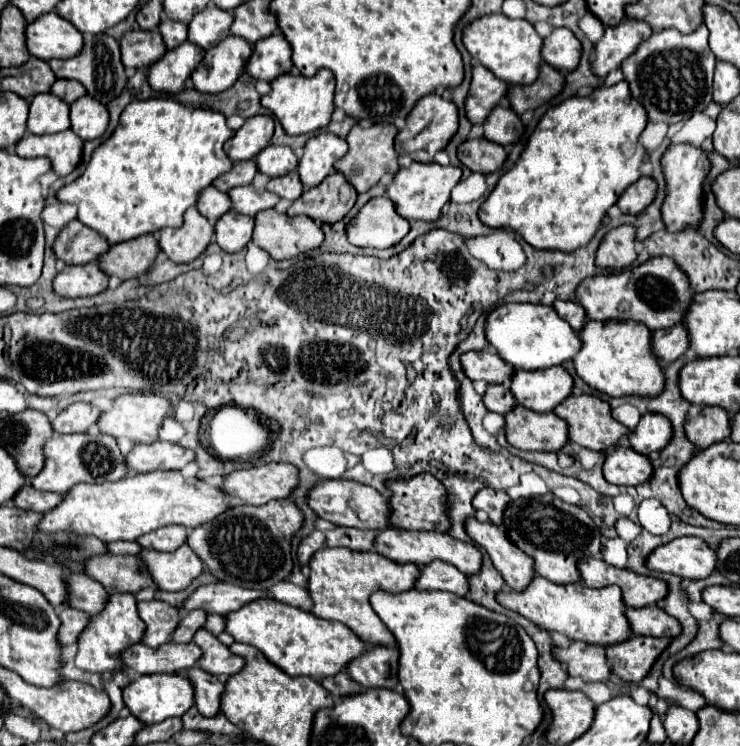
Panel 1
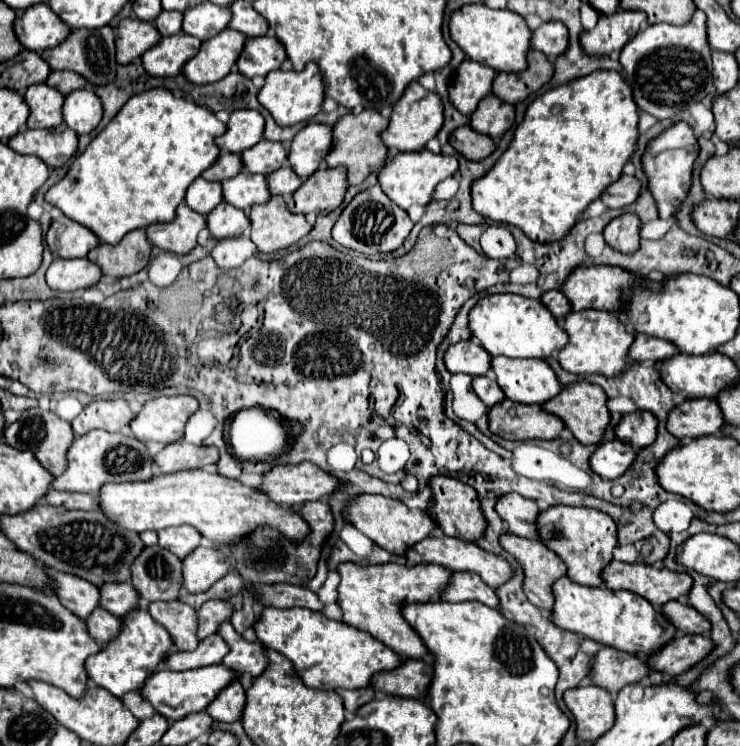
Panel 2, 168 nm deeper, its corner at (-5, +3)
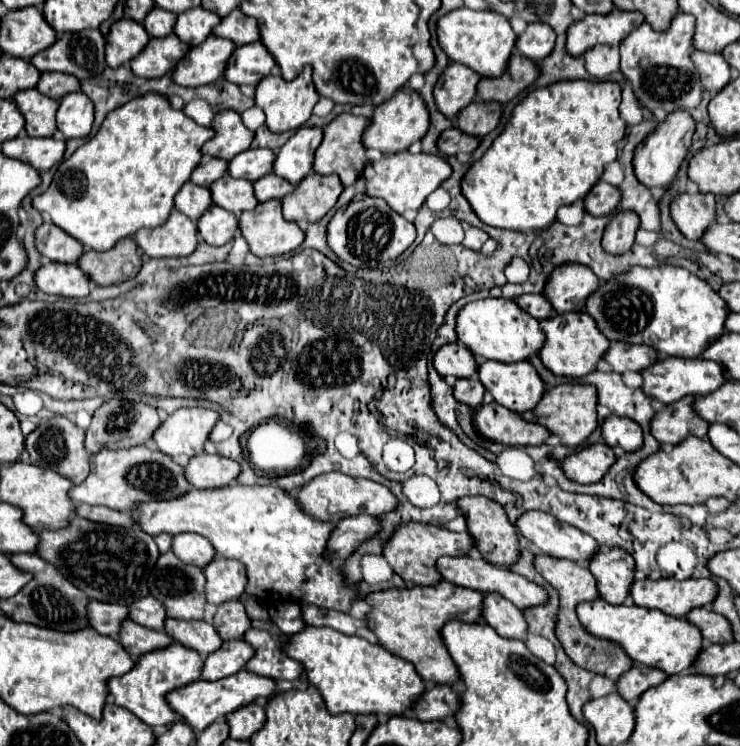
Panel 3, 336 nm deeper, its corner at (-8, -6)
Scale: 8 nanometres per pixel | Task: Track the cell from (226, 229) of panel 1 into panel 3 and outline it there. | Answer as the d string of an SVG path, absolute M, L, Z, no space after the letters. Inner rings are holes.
M210 206L198 220L198 232L210 246L224 246L238 232L238 218L220 206Z

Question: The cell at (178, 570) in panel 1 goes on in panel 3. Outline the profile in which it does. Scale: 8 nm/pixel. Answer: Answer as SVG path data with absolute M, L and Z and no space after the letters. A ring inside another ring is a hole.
M216 556L210 564L202 568L206 576L206 602L222 604L226 600L236 600L244 592L246 586L246 570L238 560L228 560L224 556Z

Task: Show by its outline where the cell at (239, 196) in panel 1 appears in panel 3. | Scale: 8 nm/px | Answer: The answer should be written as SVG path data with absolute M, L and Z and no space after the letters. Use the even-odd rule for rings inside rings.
M228 174L210 186L210 194L212 194L212 202L216 206L220 206L236 216L258 206L252 182L238 180Z

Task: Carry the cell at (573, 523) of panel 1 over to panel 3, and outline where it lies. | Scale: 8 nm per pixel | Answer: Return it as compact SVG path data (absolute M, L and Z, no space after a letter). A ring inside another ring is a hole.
M614 546L608 552L600 548L588 560L588 570L596 578L598 594L608 604L622 604L628 596L628 582L634 578L634 558Z

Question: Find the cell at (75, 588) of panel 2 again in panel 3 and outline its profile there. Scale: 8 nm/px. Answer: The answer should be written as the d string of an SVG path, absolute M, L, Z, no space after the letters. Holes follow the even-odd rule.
M88 602L88 622L98 634L116 636L120 630L120 622L128 618L128 608L120 604L108 604L108 602Z

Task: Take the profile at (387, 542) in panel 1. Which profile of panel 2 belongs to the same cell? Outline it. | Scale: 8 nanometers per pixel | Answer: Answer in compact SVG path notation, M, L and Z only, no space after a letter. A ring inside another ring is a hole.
M429 537L427 541L419 541L417 545L413 545L407 551L407 561L411 565L437 563L437 565L449 569L449 571L471 571L471 573L477 573L493 589L501 587L503 583L507 583L513 577L513 567L503 557L487 553L479 545L469 543L469 541L461 541L461 539L455 539L455 537Z

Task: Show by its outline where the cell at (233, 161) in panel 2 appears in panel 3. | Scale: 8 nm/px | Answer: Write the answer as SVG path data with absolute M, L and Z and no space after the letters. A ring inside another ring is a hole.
M204 158L202 164L194 170L192 174L192 182L198 186L208 188L212 182L216 182L216 178L222 178L224 174L228 174L228 162L220 160L220 158Z

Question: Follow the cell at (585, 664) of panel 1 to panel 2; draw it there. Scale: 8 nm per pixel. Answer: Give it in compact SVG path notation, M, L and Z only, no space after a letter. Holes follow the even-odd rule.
M603 647L593 657L593 683L617 695L625 685L637 683L649 675L649 665L631 653L621 653L613 647Z

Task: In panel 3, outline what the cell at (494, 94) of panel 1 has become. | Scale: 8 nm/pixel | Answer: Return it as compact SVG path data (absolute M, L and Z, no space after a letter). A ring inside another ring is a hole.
M450 64L444 74L440 76L440 82L436 84L434 98L438 110L446 118L458 118L460 110L464 110L468 104L476 100L478 82L482 80L480 74L476 74L472 68L462 64Z

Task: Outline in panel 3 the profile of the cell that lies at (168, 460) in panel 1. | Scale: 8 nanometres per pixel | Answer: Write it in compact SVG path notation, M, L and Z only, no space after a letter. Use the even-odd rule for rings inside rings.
M198 454L184 466L184 476L194 488L220 488L232 482L240 472L240 464L220 454Z

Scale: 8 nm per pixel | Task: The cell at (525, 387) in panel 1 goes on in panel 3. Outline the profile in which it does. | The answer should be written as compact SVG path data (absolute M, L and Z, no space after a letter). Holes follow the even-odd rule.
M484 362L478 366L478 376L484 388L494 396L494 400L502 406L506 406L512 412L524 414L532 410L544 396L546 386L536 368L530 362L516 362L512 366L504 366L504 362Z

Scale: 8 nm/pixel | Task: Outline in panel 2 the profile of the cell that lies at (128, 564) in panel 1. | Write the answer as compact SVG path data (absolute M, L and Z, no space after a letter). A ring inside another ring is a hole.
M145 547L133 563L133 587L143 599L153 601L177 601L183 587L181 559L169 553L169 549Z

